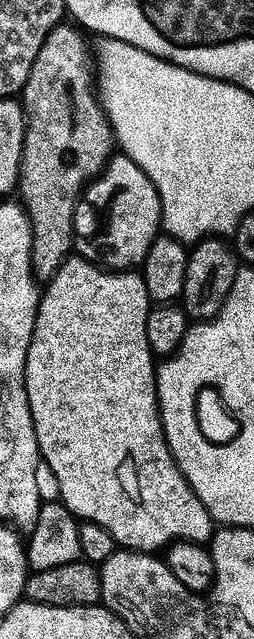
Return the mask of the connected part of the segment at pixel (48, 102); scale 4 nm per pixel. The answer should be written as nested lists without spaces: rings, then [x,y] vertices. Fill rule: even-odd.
[[[63,24],[44,40],[44,48],[40,48],[40,56],[36,56],[36,64],[32,64],[32,72],[28,76],[28,84],[20,95],[22,107],[26,109],[26,139],[24,140],[24,156],[22,157],[22,181],[20,183],[21,205],[26,208],[30,218],[34,240],[32,244],[32,260],[34,273],[39,279],[49,280],[71,257],[74,246],[74,217],[78,214],[78,202],[83,201],[84,191],[116,154],[116,139],[110,121],[102,110],[99,91],[96,86],[96,62],[92,57],[92,46],[86,43],[87,35],[77,25]],[[77,82],[82,85],[86,95],[78,102]]]

